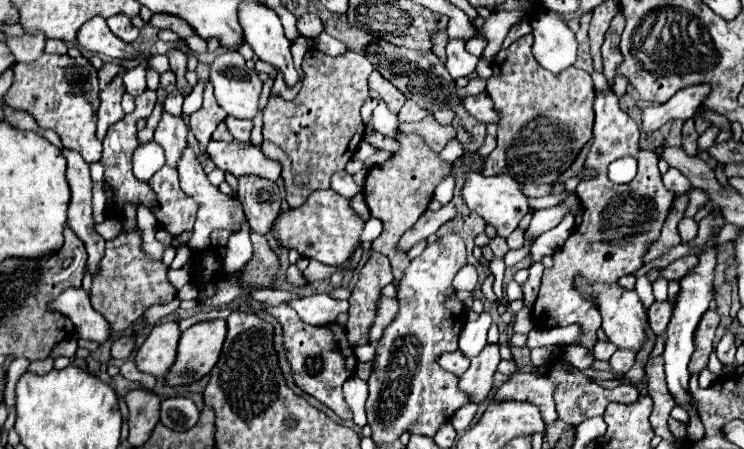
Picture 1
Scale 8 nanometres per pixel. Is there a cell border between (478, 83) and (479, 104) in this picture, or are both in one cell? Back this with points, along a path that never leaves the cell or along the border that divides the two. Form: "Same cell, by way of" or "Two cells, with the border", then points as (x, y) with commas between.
Two cells, with the border (461, 100), (464, 99), (464, 97), (480, 95), (480, 93), (485, 92)

